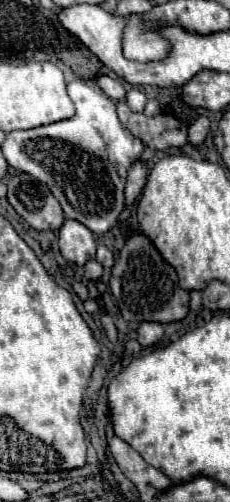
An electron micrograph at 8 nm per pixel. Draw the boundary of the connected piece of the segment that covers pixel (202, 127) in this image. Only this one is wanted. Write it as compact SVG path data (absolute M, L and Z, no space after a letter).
M198 117L190 127L188 127L188 143L190 145L200 145L206 135L208 135L208 129L210 129L210 121L208 117Z

